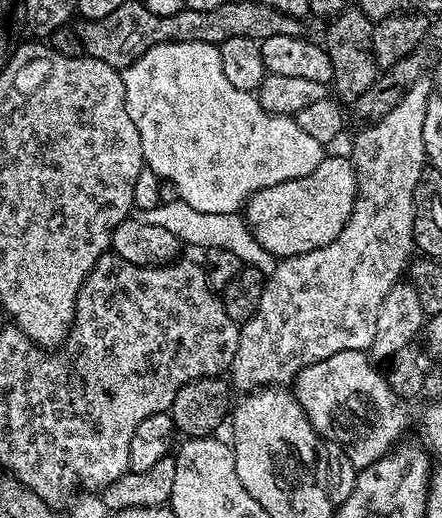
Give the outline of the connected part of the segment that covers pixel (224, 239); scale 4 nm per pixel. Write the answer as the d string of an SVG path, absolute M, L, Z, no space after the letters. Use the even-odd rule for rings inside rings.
M183 199L167 203L155 202L155 207L150 207L147 211L139 210L136 218L144 221L144 225L160 225L160 229L168 229L172 237L178 239L179 244L190 247L205 249L228 249L228 253L236 253L236 257L243 265L255 267L257 271L269 273L273 271L276 257L256 241L256 237L250 232L245 218L238 213L202 213L200 209L192 209Z

